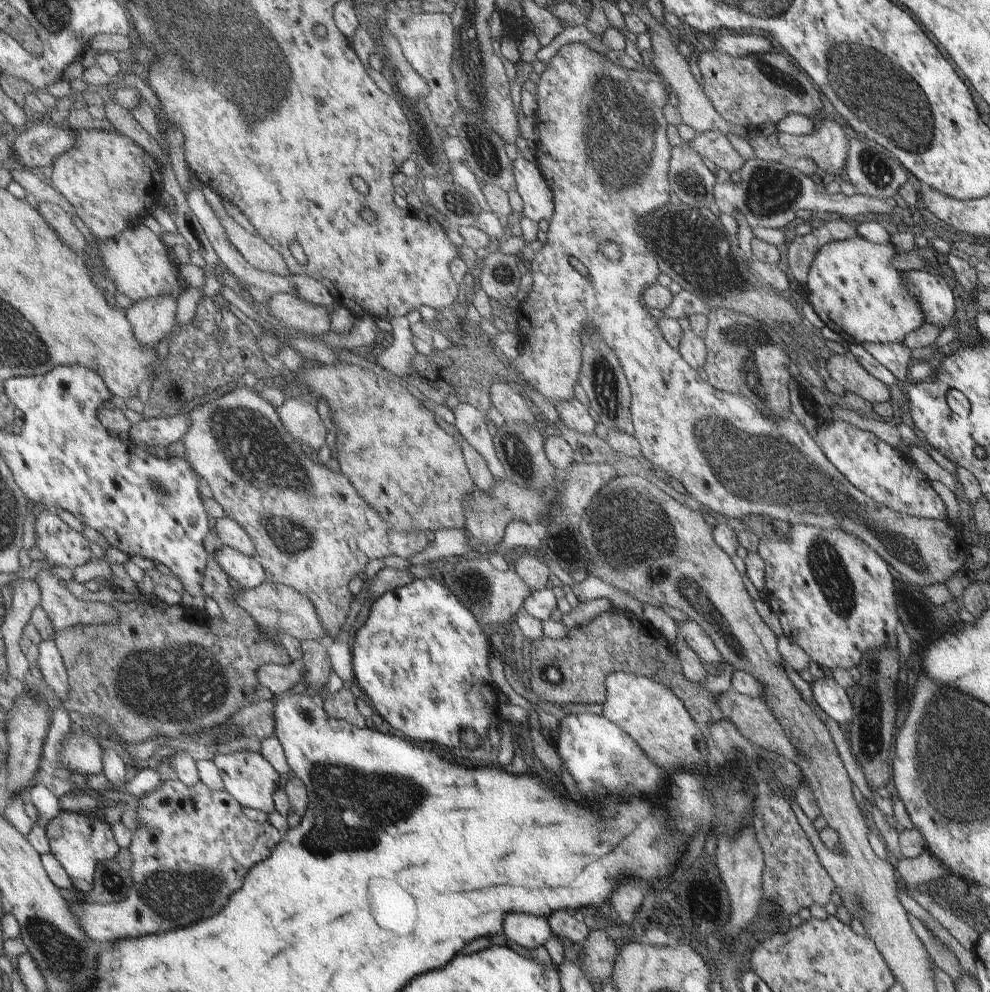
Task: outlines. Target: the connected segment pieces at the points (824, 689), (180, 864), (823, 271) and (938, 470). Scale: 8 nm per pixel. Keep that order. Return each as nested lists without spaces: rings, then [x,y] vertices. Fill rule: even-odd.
[[[821,677],[809,683],[814,700],[838,724],[850,724],[853,708],[846,691],[833,677]]]
[[[182,779],[168,781],[164,786],[160,786],[158,790],[154,790],[154,792],[150,792],[150,794],[146,794],[146,796],[140,798],[140,806],[137,813],[140,818],[140,826],[138,826],[138,829],[135,831],[133,845],[130,847],[132,854],[134,854],[134,860],[136,860],[134,865],[134,890],[132,890],[130,896],[124,900],[124,902],[107,905],[90,902],[75,904],[71,901],[72,910],[74,910],[74,914],[80,918],[82,928],[86,930],[86,934],[88,934],[92,940],[97,940],[98,942],[117,942],[118,940],[126,940],[126,938],[140,938],[142,934],[162,934],[162,932],[170,932],[170,930],[184,928],[184,926],[196,924],[196,922],[200,922],[200,920],[218,916],[218,914],[228,906],[230,898],[232,898],[240,888],[244,888],[247,876],[254,866],[258,865],[259,862],[267,861],[286,837],[282,835],[282,832],[280,832],[274,824],[270,824],[270,821],[260,821],[258,817],[254,816],[230,791],[223,790],[222,792],[216,792],[204,781],[195,785],[186,784]]]
[[[867,238],[832,241],[823,245],[814,255],[808,270],[808,279],[804,290],[807,300],[824,325],[839,334],[849,344],[900,344],[908,332],[914,332],[924,324],[924,311],[920,303],[904,284],[903,272],[892,264],[892,258],[898,254],[894,244],[876,244]]]
[[[910,445],[910,459],[916,466],[928,476],[932,482],[940,481],[952,490],[952,493],[963,498],[962,486],[960,486],[955,474],[943,469],[937,462],[919,445]]]

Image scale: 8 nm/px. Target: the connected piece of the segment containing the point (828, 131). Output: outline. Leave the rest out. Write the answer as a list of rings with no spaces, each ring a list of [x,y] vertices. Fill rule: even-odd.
[[[830,114],[821,118],[813,118],[814,130],[810,134],[791,135],[778,132],[778,144],[788,154],[794,157],[811,159],[817,167],[824,170],[826,174],[832,176],[835,180],[840,180],[840,170],[846,168],[848,156],[848,138],[843,128],[838,124],[836,116]]]

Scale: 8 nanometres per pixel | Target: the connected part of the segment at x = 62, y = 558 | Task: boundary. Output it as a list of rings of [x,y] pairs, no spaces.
[[[54,509],[44,510],[37,517],[37,547],[34,549],[34,556],[51,567],[60,566],[74,569],[88,564],[94,560],[92,553],[92,542],[78,530],[74,530],[66,520],[62,520]]]

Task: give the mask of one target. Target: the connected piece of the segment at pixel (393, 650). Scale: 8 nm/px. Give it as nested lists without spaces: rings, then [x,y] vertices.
[[[425,576],[403,587],[398,587],[396,590],[382,594],[378,600],[372,603],[368,619],[358,628],[358,631],[354,632],[350,645],[356,682],[358,682],[362,690],[368,694],[370,702],[372,702],[373,710],[376,710],[376,712],[378,712],[396,732],[400,732],[402,736],[412,738],[412,742],[430,742],[430,744],[438,744],[438,746],[442,746],[442,748],[454,750],[454,748],[462,746],[462,738],[460,738],[462,730],[468,730],[468,728],[470,728],[470,730],[474,730],[478,736],[484,736],[484,734],[490,730],[492,716],[496,714],[496,705],[502,701],[498,699],[498,694],[494,694],[490,690],[490,684],[493,684],[493,680],[490,680],[490,668],[488,668],[488,654],[490,654],[490,652],[488,652],[488,638],[486,638],[486,634],[484,634],[480,622],[476,620],[476,616],[474,616],[468,608],[464,608],[464,606],[460,604],[460,600],[448,590],[448,586]]]

